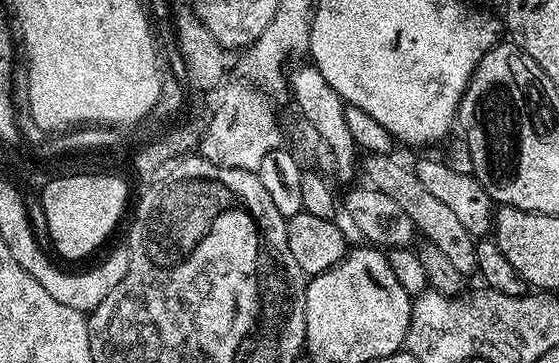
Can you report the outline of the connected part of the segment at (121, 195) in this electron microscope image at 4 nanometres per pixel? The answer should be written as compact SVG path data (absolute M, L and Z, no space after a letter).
M115 173L103 179L67 179L55 182L45 194L45 207L40 214L45 217L45 227L49 230L52 250L65 259L81 259L89 255L113 230L125 211L125 202L131 199L131 187Z

